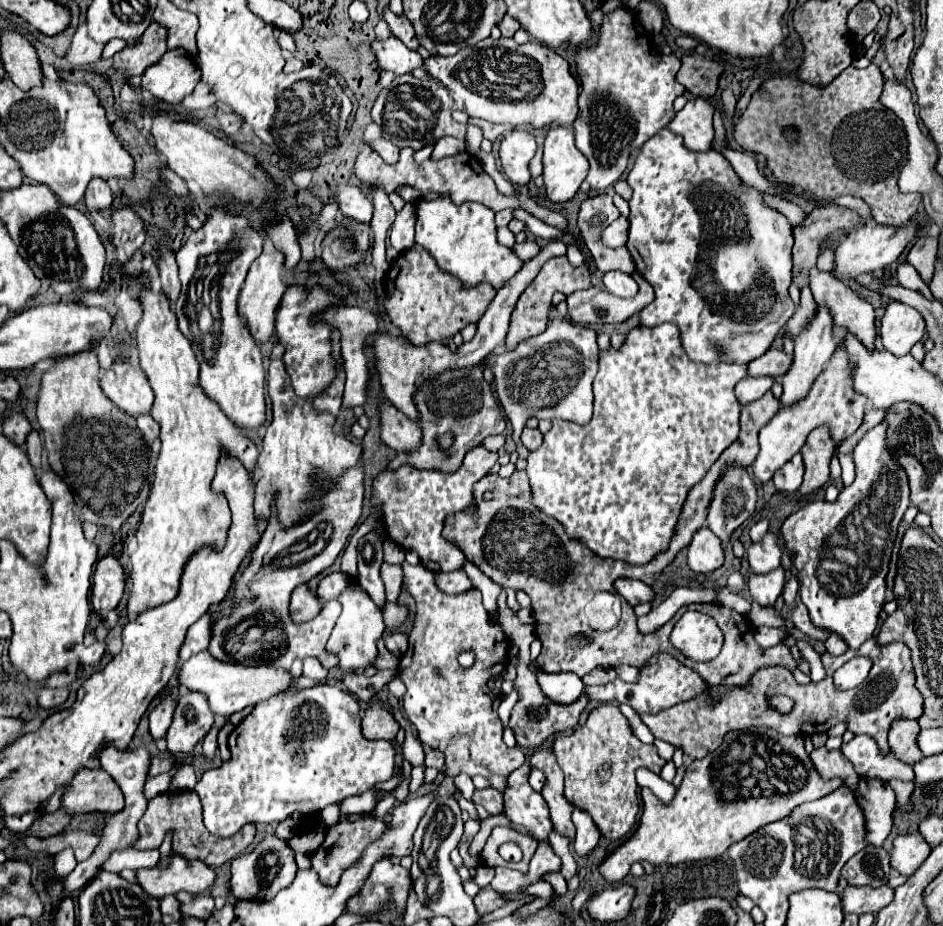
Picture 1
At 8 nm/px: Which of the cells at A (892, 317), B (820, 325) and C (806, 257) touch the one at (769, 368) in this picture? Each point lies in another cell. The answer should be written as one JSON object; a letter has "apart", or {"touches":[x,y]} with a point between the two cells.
{"A":"apart","B":{"touches":[788,368]},"C":"apart"}

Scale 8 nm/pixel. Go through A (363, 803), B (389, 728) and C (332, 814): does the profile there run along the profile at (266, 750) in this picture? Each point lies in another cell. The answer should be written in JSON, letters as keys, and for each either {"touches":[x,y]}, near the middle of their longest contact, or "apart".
{"A":{"touches":[356,794]},"B":{"touches":[367,737]},"C":{"touches":[328,805]}}

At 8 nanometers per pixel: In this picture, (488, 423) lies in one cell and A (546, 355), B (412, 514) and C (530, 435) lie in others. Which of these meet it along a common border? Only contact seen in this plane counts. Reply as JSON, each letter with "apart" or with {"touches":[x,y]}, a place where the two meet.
{"A":{"touches":[501,408]},"B":{"touches":[432,468]},"C":"apart"}

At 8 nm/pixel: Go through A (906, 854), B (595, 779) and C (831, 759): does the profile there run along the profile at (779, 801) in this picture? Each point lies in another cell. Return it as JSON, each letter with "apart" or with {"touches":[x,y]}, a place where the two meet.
{"A":"apart","B":{"touches":[638,817]},"C":{"touches":[822,776]}}

